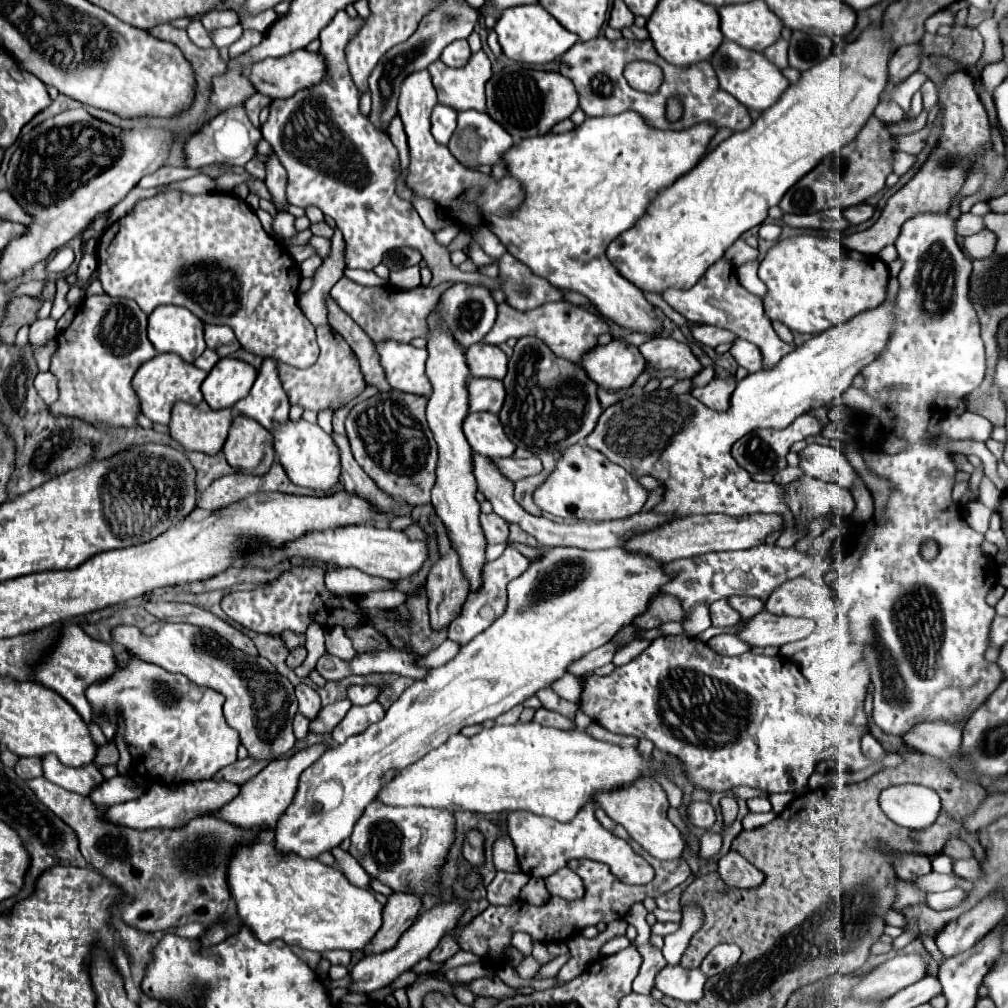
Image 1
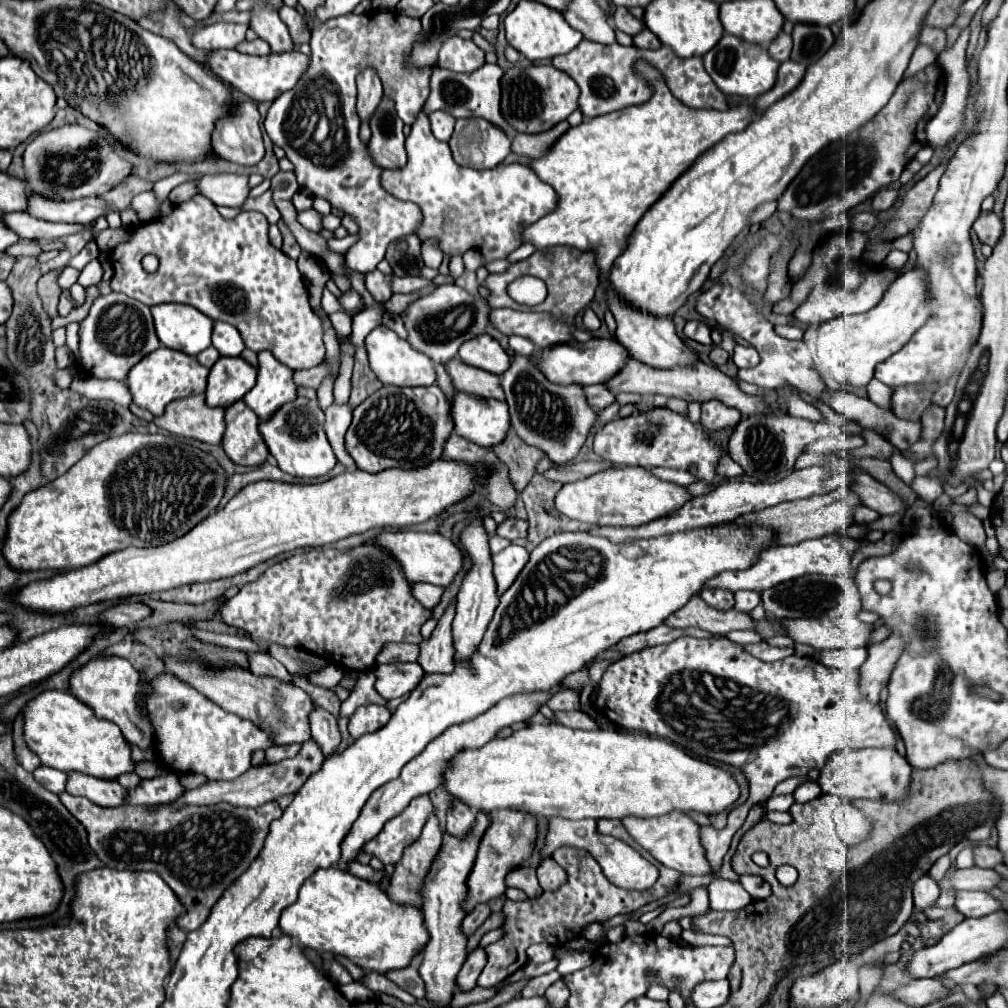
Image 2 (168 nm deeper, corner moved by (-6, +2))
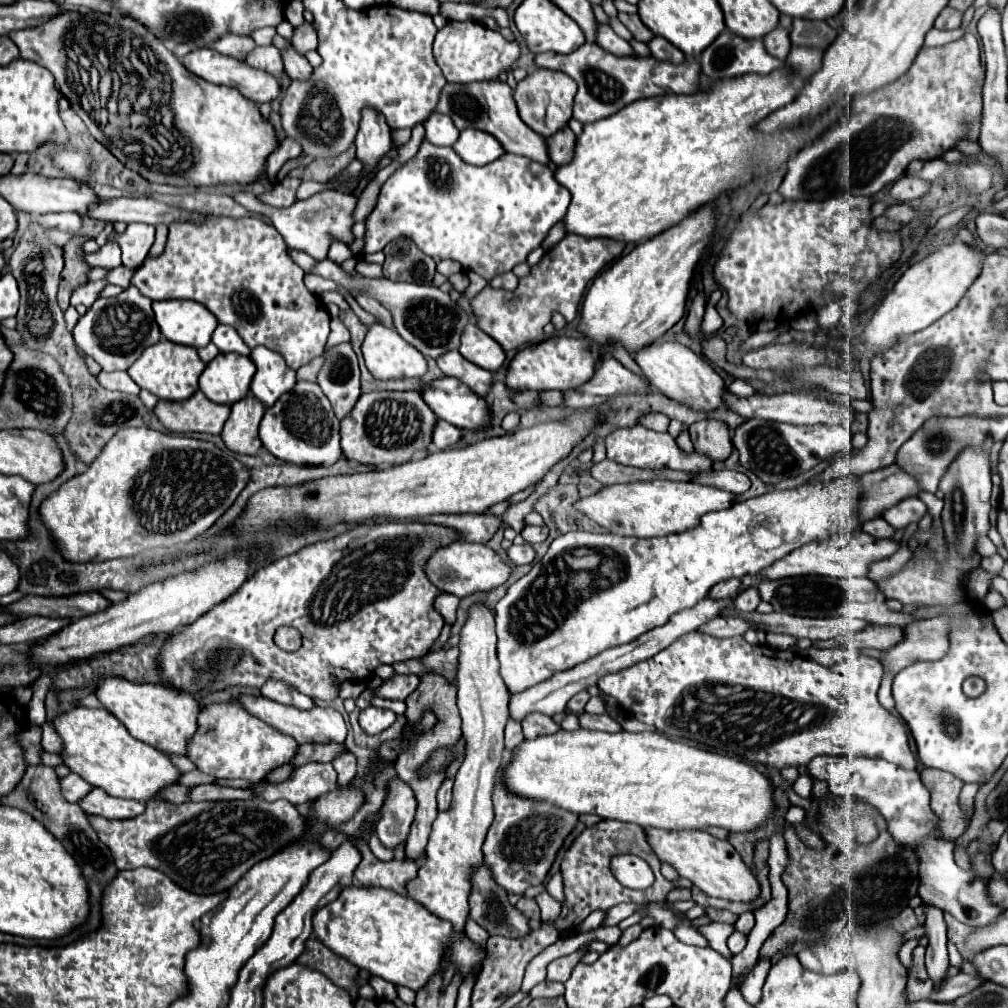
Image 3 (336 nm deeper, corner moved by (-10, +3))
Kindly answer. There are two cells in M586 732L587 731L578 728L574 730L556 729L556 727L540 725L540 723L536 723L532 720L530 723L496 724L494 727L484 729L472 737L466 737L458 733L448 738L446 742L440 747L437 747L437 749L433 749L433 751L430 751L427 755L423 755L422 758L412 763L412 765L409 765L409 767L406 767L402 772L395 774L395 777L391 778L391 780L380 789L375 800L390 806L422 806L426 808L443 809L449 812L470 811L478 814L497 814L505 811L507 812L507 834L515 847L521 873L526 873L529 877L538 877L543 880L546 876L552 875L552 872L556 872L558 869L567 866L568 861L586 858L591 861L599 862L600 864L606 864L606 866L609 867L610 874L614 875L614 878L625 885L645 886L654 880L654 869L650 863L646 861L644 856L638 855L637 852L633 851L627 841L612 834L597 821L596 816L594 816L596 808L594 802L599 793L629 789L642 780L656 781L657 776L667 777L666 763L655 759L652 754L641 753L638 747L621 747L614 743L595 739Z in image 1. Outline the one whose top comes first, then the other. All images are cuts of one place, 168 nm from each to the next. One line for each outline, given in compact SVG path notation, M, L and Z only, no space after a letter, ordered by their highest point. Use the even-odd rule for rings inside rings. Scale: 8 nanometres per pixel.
M532 720L530 723L496 724L472 737L458 733L395 774L380 789L375 800L390 806L422 806L449 812L497 814L503 811L528 811L568 823L582 807L594 804L599 793L629 789L642 780L656 781L657 776L667 777L666 763L655 759L652 754L641 753L638 747L621 747L595 739L586 732L578 728L556 729Z
M587 804L572 821L562 823L528 811L507 812L507 834L511 839L520 864L521 873L542 880L552 872L567 866L572 859L586 858L606 864L610 874L625 885L645 886L654 880L655 872L644 856L633 851L629 843L612 834L594 816L596 805Z

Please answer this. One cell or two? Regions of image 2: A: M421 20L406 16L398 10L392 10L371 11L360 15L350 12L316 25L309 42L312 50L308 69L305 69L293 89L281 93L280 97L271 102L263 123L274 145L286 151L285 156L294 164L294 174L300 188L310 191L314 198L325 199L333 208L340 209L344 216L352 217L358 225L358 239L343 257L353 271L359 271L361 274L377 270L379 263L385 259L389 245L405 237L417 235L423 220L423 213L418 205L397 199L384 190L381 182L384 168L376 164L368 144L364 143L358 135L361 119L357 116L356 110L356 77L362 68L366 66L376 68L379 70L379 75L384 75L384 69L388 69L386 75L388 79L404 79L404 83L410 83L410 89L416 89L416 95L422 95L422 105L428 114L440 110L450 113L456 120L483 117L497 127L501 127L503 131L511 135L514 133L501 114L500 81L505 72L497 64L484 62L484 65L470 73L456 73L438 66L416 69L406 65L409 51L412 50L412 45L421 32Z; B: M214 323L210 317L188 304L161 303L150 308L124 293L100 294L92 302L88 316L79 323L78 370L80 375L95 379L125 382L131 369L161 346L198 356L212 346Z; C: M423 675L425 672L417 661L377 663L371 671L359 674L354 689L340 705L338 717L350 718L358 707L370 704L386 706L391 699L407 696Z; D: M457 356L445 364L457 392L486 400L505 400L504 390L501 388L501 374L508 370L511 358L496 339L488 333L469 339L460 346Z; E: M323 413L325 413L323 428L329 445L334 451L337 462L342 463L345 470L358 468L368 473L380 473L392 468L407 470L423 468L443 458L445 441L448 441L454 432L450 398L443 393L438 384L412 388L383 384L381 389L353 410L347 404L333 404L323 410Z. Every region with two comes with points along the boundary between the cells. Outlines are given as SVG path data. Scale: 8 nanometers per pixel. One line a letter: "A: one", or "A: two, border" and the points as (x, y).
A: two, border (431, 68), (428, 79), (429, 92), (424, 106)
B: two, border (151, 308), (150, 314), (154, 330), (161, 345)
C: two, border (371, 669), (374, 675), (373, 686), (387, 701)
D: two, border (458, 357), (472, 366), (500, 376)
E: two, border (353, 410), (344, 436), (344, 445), (357, 467)

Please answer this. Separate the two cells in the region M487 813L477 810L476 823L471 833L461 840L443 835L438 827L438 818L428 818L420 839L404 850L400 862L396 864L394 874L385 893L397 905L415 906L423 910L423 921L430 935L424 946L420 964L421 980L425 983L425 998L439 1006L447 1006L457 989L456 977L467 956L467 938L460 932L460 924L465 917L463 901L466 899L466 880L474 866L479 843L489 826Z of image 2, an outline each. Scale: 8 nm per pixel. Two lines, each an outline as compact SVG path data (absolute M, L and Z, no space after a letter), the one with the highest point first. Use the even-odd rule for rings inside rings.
M477 810L476 823L471 833L461 840L451 837L450 834L443 835L443 842L436 860L428 873L422 895L423 921L430 935L427 945L424 946L420 964L421 980L425 983L425 998L435 1002L439 1006L447 1006L453 993L457 989L456 977L467 956L467 938L460 932L460 924L465 917L463 901L466 899L466 880L474 866L474 860L478 852L479 843L489 826L487 813Z
M436 816L429 817L426 825L424 825L424 829L422 829L420 839L404 850L404 855L400 862L396 864L394 874L385 893L397 905L415 906L416 909L423 910L424 896L422 891L424 890L428 873L430 873L430 869L434 860L436 860L437 853L439 853L443 842L443 834L440 832L438 823L439 821Z

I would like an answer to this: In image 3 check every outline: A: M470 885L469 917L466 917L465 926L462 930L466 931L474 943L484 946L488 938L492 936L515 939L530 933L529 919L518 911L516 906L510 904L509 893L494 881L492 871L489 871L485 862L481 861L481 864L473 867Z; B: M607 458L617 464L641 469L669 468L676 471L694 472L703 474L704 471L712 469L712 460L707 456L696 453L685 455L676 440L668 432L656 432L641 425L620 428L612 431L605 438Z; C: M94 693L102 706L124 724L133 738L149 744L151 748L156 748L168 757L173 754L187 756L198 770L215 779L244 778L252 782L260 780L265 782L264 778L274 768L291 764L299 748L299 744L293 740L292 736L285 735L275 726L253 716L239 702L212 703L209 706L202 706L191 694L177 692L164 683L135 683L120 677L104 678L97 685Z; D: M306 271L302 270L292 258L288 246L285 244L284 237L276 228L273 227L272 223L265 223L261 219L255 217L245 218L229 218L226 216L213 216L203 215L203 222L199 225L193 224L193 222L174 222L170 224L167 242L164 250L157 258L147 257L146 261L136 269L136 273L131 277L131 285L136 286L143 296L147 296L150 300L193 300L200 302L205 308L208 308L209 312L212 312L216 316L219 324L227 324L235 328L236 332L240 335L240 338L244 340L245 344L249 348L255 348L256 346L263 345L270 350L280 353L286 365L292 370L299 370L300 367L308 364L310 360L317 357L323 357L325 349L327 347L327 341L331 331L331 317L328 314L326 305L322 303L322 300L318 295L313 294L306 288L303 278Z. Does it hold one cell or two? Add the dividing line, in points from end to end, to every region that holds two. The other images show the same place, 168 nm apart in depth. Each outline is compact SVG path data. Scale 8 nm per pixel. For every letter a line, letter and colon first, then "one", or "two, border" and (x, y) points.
A: two, border (468, 917), (475, 921), (489, 936)
B: one
C: two, border (203, 706), (198, 714), (198, 728), (187, 743), (187, 755)
D: one

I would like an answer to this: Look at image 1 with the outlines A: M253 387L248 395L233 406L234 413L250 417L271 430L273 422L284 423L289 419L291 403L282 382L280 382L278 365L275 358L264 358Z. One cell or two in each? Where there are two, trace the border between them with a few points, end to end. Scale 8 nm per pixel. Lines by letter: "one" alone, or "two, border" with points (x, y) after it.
A: one

